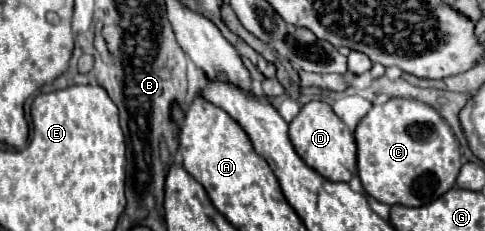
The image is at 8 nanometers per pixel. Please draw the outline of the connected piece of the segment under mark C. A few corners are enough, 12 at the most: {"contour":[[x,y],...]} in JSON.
{"contour":[[418,100],[372,106],[358,176],[384,204],[424,206],[460,172],[450,126]]}

